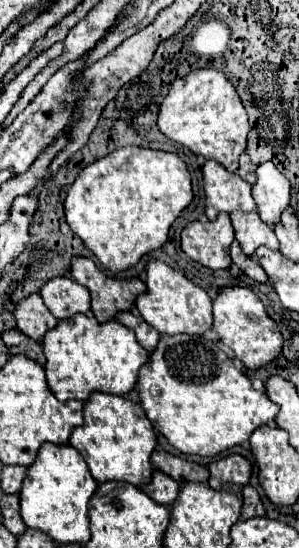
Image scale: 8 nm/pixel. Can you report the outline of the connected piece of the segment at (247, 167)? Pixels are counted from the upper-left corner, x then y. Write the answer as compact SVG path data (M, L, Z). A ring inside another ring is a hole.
M242 154L242 156L240 156L240 168L238 168L236 174L238 174L240 178L248 180L250 184L254 184L254 182L256 182L256 174L254 174L254 170L256 170L256 166L252 164L250 156L248 156L248 154Z

